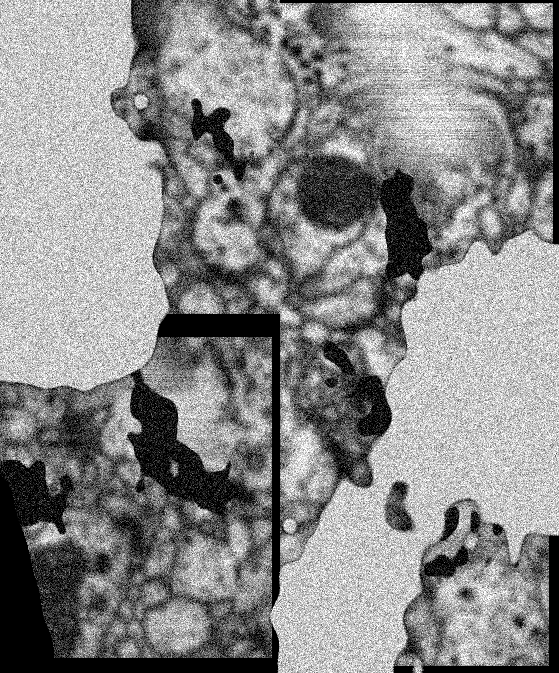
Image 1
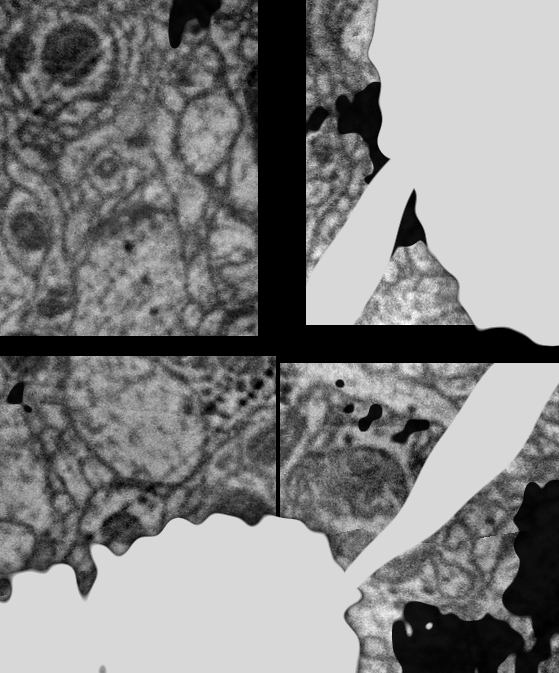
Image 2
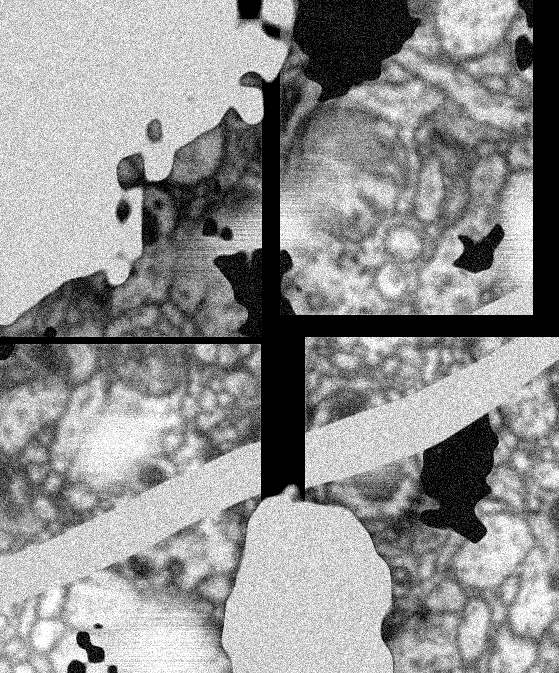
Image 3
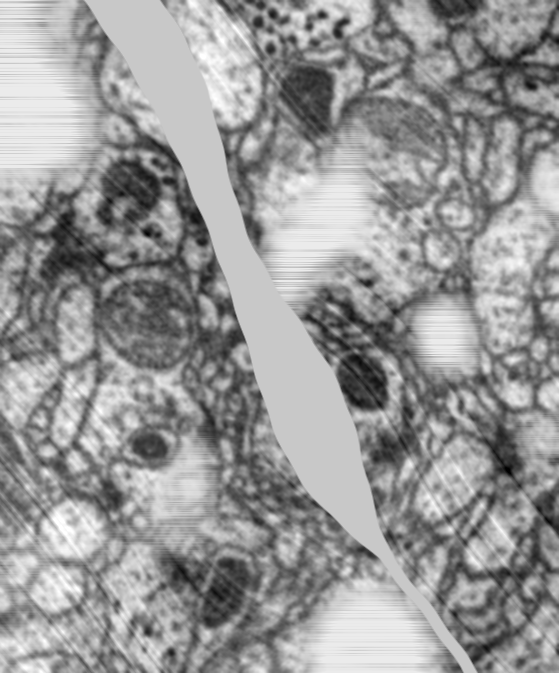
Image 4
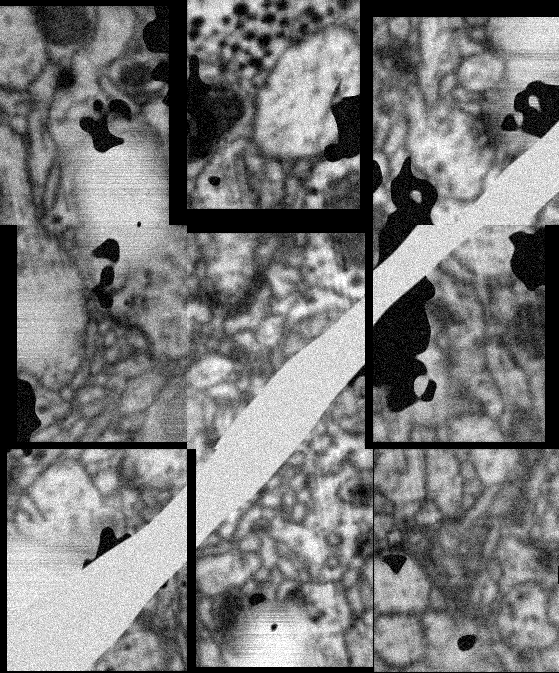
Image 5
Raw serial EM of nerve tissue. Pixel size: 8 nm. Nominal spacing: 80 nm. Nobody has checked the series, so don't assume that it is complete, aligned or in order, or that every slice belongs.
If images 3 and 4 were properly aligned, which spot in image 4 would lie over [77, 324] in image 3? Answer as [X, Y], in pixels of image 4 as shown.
[73, 280]

